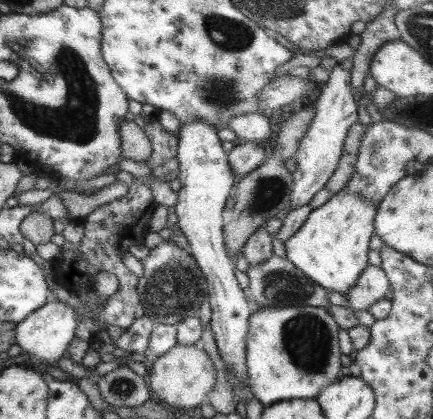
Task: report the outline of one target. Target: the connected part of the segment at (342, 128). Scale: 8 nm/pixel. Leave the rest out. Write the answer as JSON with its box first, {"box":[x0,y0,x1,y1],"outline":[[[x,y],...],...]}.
{"box":[278,63,358,221],"outline":[[[338,63],[329,72],[329,79],[319,85],[318,93],[314,98],[315,115],[311,120],[308,131],[295,151],[294,158],[297,161],[295,171],[291,173],[292,187],[290,203],[287,210],[278,214],[282,221],[284,215],[290,211],[307,205],[313,195],[324,188],[329,176],[335,172],[339,156],[343,150],[343,139],[347,135],[349,127],[358,121],[357,106],[351,96],[350,74],[343,71]]]}

